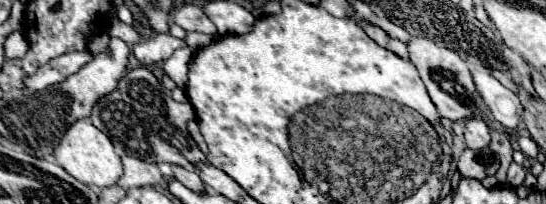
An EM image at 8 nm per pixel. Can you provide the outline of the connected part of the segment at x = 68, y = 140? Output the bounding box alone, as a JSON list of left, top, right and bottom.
[53,118,123,188]

